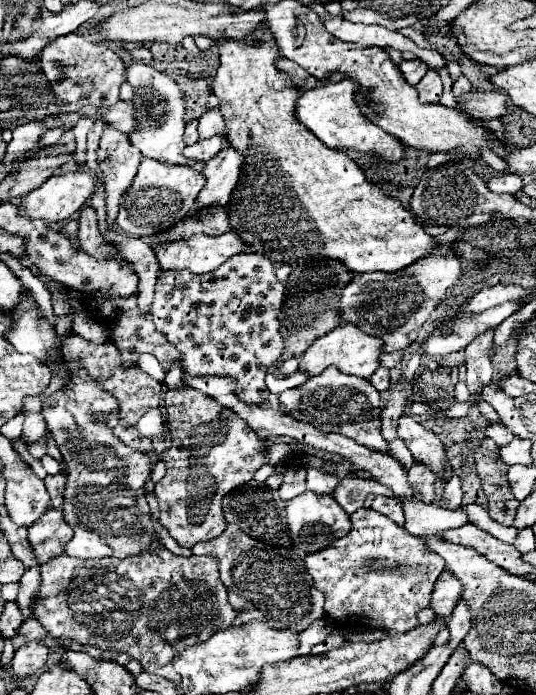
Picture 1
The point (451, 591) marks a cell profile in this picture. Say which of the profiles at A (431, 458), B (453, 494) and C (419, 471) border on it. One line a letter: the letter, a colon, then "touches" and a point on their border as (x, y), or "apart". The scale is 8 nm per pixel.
A: apart
B: apart
C: apart

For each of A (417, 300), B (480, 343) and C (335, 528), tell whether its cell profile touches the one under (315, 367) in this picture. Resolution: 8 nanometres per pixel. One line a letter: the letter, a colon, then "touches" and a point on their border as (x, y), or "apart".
A: touches (366, 333)
B: apart
C: apart

